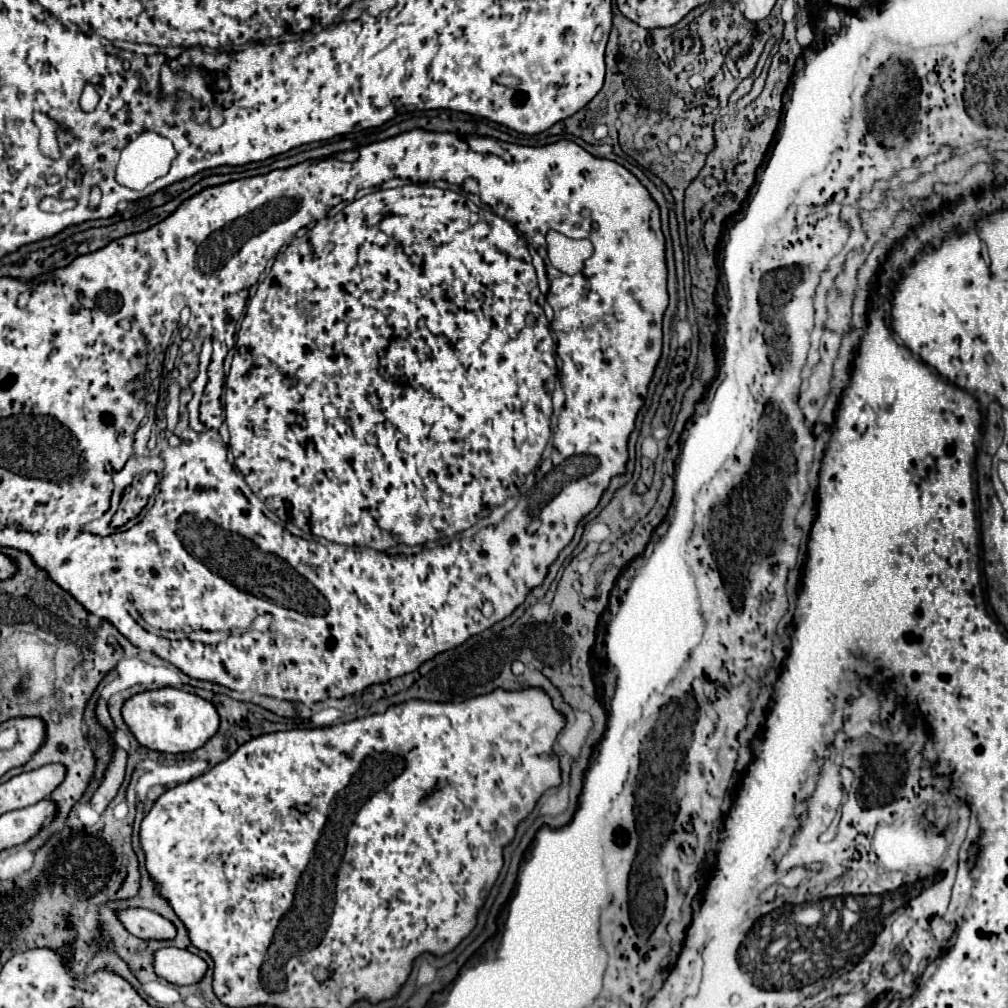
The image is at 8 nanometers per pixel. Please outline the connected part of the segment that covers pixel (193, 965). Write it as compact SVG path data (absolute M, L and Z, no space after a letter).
M162 947L154 953L154 971L172 985L198 983L206 973L206 961L190 951L176 947Z

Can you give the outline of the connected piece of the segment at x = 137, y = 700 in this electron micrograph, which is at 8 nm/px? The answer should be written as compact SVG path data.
M174 687L144 691L130 697L122 705L122 719L140 745L162 753L188 753L200 749L200 745L216 733L220 723L220 717L216 709L212 709L210 701Z

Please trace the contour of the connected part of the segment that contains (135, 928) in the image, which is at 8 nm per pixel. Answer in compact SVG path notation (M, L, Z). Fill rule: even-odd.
M148 909L118 911L118 919L132 935L140 939L172 939L176 935L176 929L168 919Z

